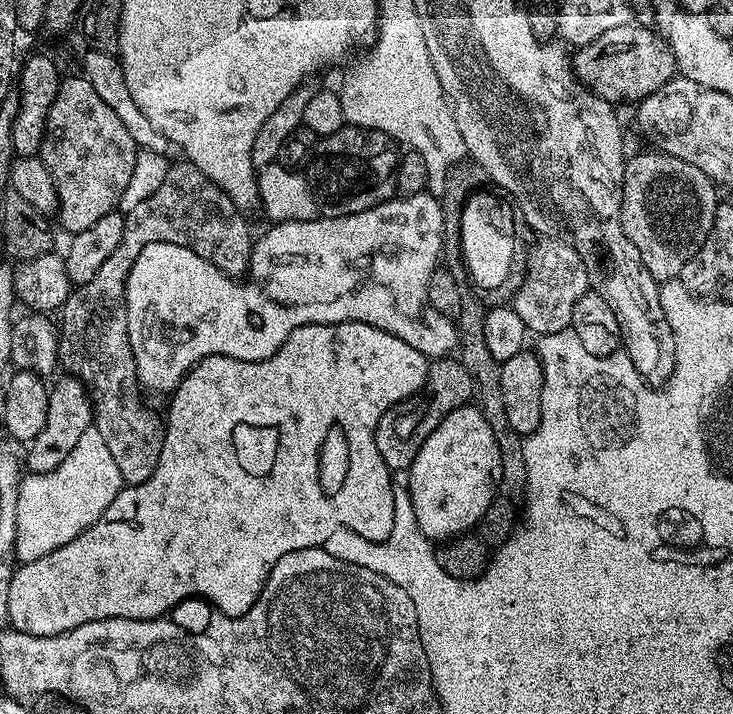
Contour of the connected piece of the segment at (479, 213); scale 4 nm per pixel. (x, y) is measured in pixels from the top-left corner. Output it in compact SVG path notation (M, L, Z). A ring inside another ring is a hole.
M488 190L476 191L468 197L461 210L462 264L464 268L466 266L471 280L484 292L506 282L516 260L513 257L514 218L511 207L506 202L505 205L499 195L496 196Z

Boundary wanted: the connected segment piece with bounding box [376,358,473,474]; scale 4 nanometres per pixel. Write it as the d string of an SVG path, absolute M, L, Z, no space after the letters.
M433 359L428 366L428 377L424 387L410 399L399 400L397 404L390 406L390 410L386 410L386 414L382 414L378 422L376 445L388 471L393 474L407 473L414 458L418 458L418 450L422 450L422 442L426 442L426 438L430 438L430 434L438 430L438 422L442 422L446 414L465 407L472 399L472 374L467 372L460 360Z

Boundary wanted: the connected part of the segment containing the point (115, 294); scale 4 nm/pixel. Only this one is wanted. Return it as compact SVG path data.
M187 162L179 163L169 163L166 182L162 182L162 186L158 186L158 190L154 190L154 194L150 194L146 202L138 202L134 210L127 212L124 216L122 242L118 242L114 254L106 258L105 264L96 271L94 278L90 278L90 282L73 287L64 307L58 312L59 363L67 375L76 377L90 389L94 397L94 426L106 441L106 447L114 457L118 474L125 485L141 484L146 482L146 478L150 478L150 474L154 474L164 441L161 417L159 420L150 409L144 408L143 402L140 401L142 389L136 379L134 354L128 345L124 283L134 266L134 258L138 258L138 254L142 254L142 246L150 246L150 242L174 242L178 246L194 250L194 254L206 258L206 262L218 266L218 270L228 276L240 278L247 273L252 257L254 232L252 236L247 222L244 221L245 213L236 208L230 197L218 185L210 182L210 178L206 178L206 174L198 170L198 166Z

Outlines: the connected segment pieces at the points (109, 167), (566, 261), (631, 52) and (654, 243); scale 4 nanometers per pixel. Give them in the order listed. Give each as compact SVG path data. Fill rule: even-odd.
M83 74L65 75L58 86L58 94L54 94L54 102L50 106L50 114L44 120L44 137L38 158L54 178L56 193L60 199L58 221L68 234L86 230L86 226L94 226L98 218L117 211L122 198L122 190L130 183L130 174L134 170L134 158L138 149L134 138L122 126L122 121L98 98L94 86L90 86Z
M547 238L536 243L540 244L533 246L532 253L529 254L528 260L526 259L524 281L522 286L518 286L516 295L510 301L510 306L516 311L518 318L522 318L524 327L529 333L536 332L537 337L542 337L558 334L571 325L574 302L578 302L578 298L582 298L582 294L586 294L590 290L590 285L582 258L569 244L561 240L549 240Z
M636 23L614 26L614 30L606 30L606 34L594 38L594 42L571 53L572 72L581 84L613 106L620 106L623 100L645 100L654 94L654 90L666 86L666 82L670 82L678 72L674 54L668 49L668 41L657 31L652 29L651 32Z
M659 150L629 155L620 191L620 221L630 242L642 254L646 270L658 282L675 280L714 226L717 185L698 166Z

